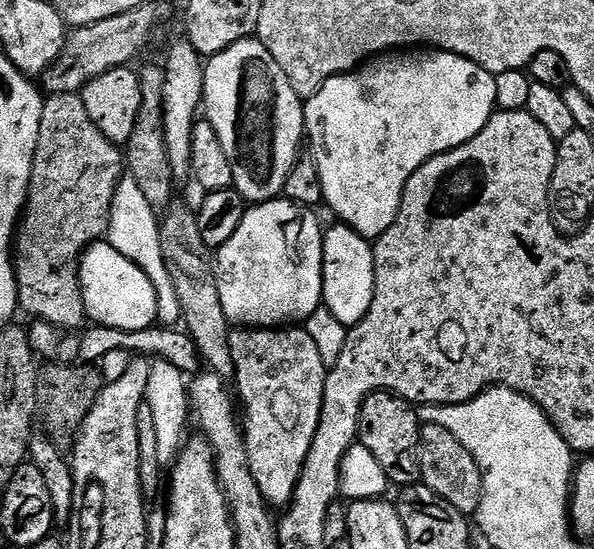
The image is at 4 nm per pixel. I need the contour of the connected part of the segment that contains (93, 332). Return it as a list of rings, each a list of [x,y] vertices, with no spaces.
[[[94,325],[87,328],[82,334],[84,335],[80,341],[67,336],[61,342],[58,355],[59,358],[63,358],[61,359],[63,362],[74,363],[79,360],[77,359],[79,356],[82,356],[85,357],[83,359],[85,362],[98,363],[102,356],[106,356],[111,350],[122,349],[142,357],[166,360],[185,375],[197,374],[202,365],[202,360],[196,353],[193,339],[187,335],[187,332],[180,329],[153,325],[146,330],[122,331],[114,330],[112,327],[97,327]]]

